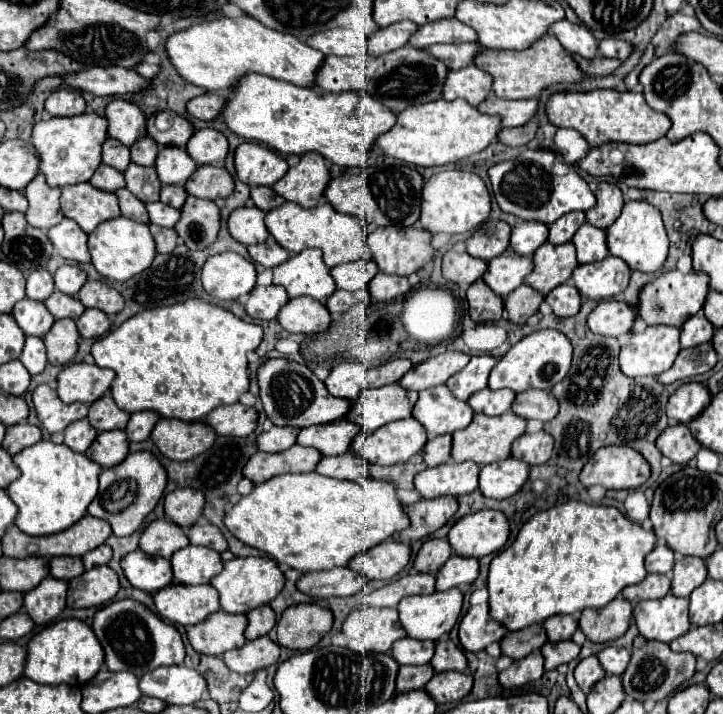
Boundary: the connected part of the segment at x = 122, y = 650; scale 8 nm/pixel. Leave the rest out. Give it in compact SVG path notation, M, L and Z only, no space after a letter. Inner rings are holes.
M130 598L116 600L100 608L94 616L92 630L104 648L106 666L112 672L124 670L124 672L132 672L138 678L142 678L144 674L160 666L184 664L186 650L184 650L180 632L136 600L130 600Z

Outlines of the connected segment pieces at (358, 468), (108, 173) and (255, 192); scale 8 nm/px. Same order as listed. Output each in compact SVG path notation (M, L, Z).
M346 452L346 454L340 454L340 456L324 456L318 462L316 472L322 474L322 476L330 476L330 478L358 480L360 476L366 476L368 466L366 466L362 456Z
M100 164L98 170L94 172L94 176L90 178L90 184L100 188L100 190L106 190L106 192L116 192L120 188L126 186L124 182L124 174L106 166L106 164Z
M256 186L256 188L252 188L250 198L252 198L252 202L256 204L256 208L260 208L262 212L268 212L268 210L272 210L272 208L278 208L278 206L282 206L282 204L286 202L282 196L278 196L278 194L276 194L272 188L268 188L268 186Z

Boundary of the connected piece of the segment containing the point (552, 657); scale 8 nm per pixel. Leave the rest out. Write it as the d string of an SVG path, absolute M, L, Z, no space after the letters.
M562 640L562 642L546 642L542 646L542 654L544 654L544 666L546 670L554 670L560 664L572 662L574 658L578 658L580 654L580 646L572 640Z

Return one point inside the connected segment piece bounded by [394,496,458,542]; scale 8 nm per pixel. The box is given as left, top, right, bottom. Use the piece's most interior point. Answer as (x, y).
(427, 516)

